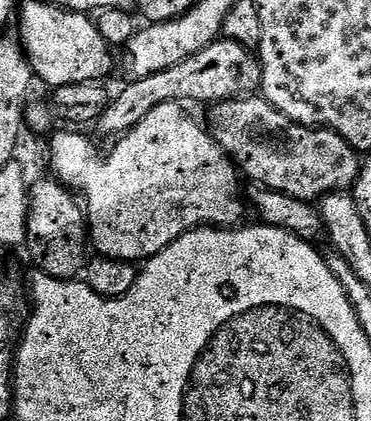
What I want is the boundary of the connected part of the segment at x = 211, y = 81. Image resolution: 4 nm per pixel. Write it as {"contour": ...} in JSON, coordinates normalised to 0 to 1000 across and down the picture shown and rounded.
{"contour":[[[590,88],[574,102],[563,102],[544,121],[531,121],[518,131],[477,150],[472,159],[458,159],[447,169],[431,173],[410,173],[385,188],[364,188],[342,195],[342,207],[332,211],[321,226],[310,223],[286,266],[275,271],[261,287],[261,309],[270,306],[286,321],[326,323],[332,316],[364,302],[375,287],[410,261],[423,245],[453,245],[461,240],[504,240],[515,235],[523,245],[555,245],[571,249],[596,242],[604,235],[631,235],[639,230],[660,230],[677,221],[693,219],[706,204],[706,152],[687,124],[677,114],[655,105],[642,105],[633,95],[606,88]]]}

